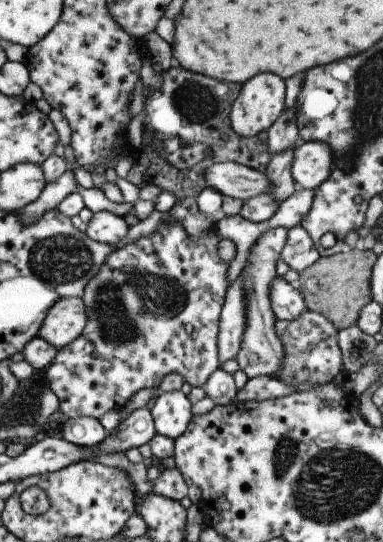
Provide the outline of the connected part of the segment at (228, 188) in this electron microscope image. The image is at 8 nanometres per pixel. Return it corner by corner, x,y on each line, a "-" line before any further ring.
235,162
216,163
201,173
205,178
205,187
212,187
223,196
241,201
259,194
269,194
272,188
265,171

